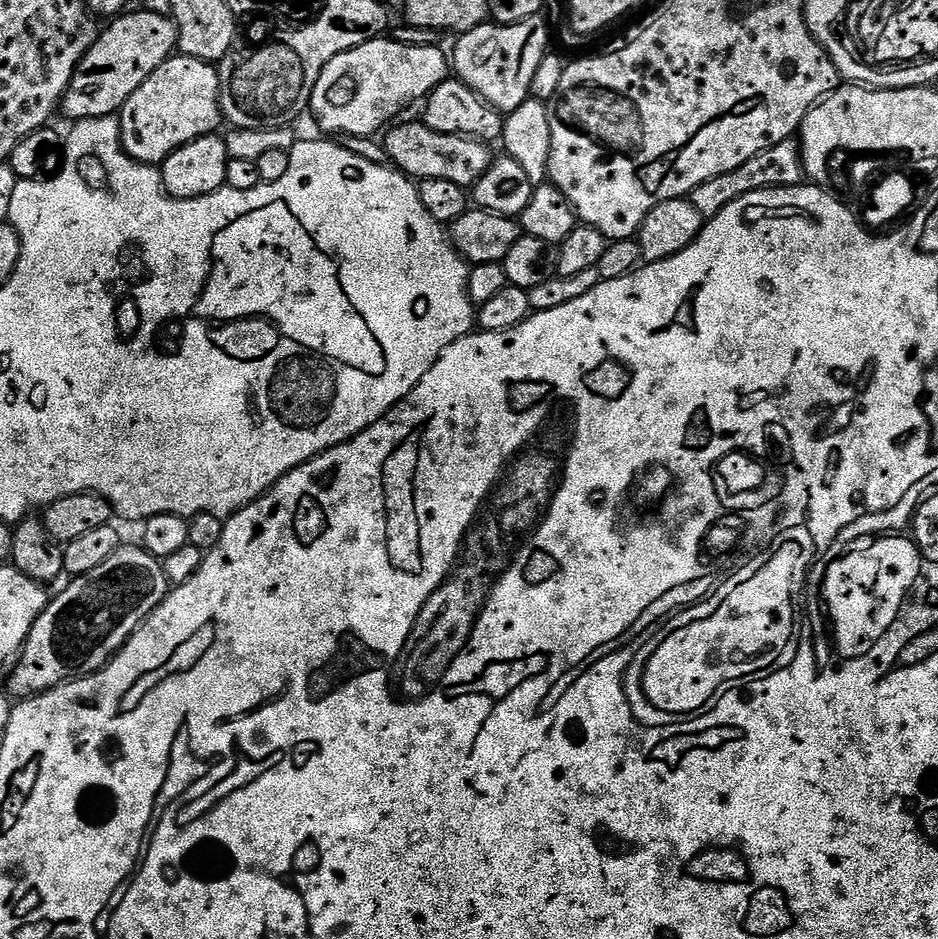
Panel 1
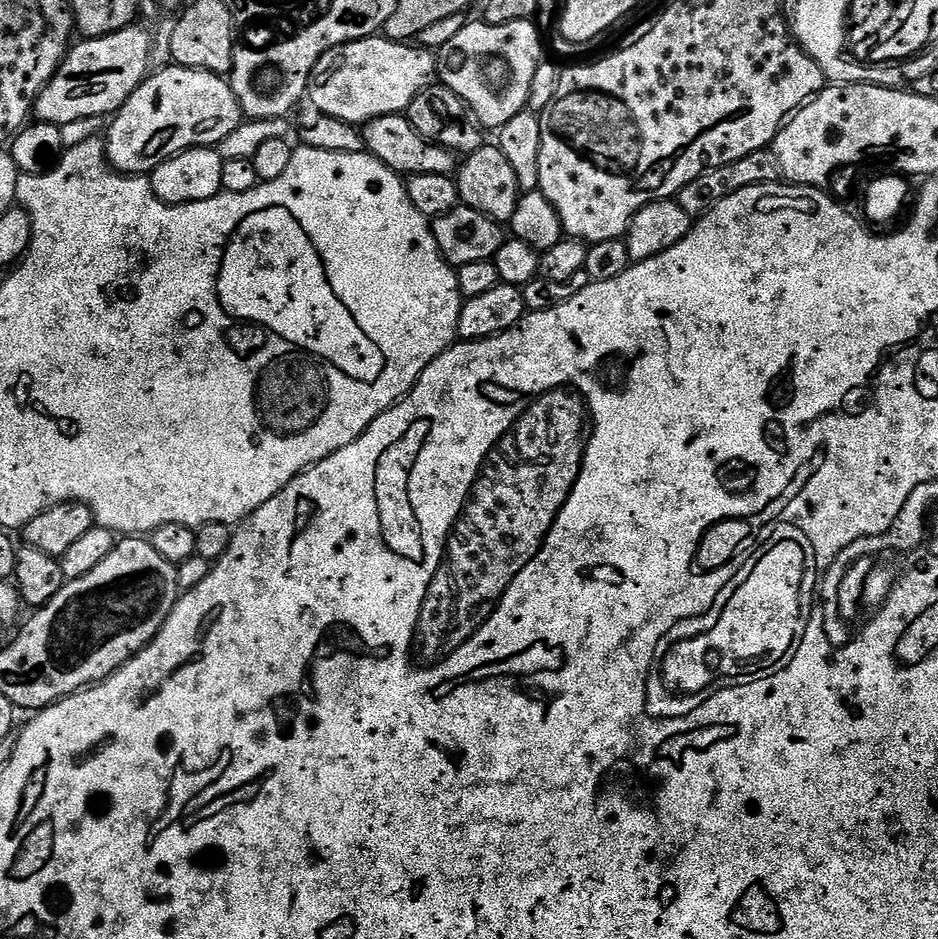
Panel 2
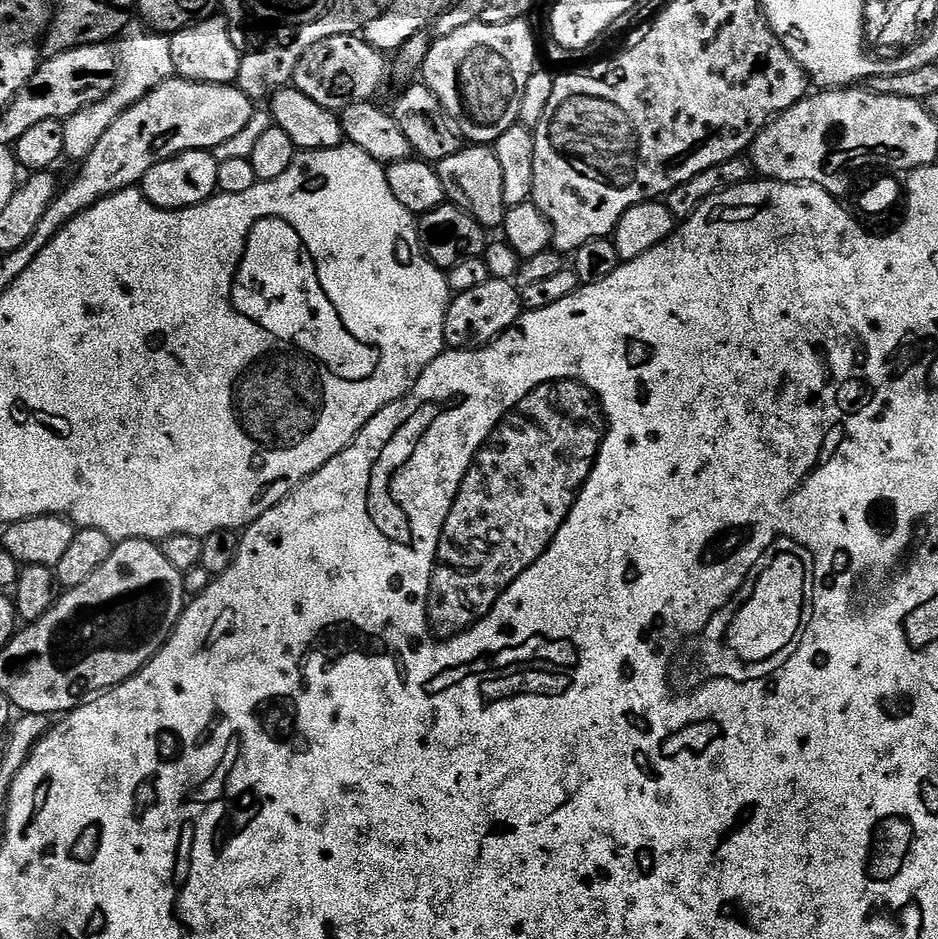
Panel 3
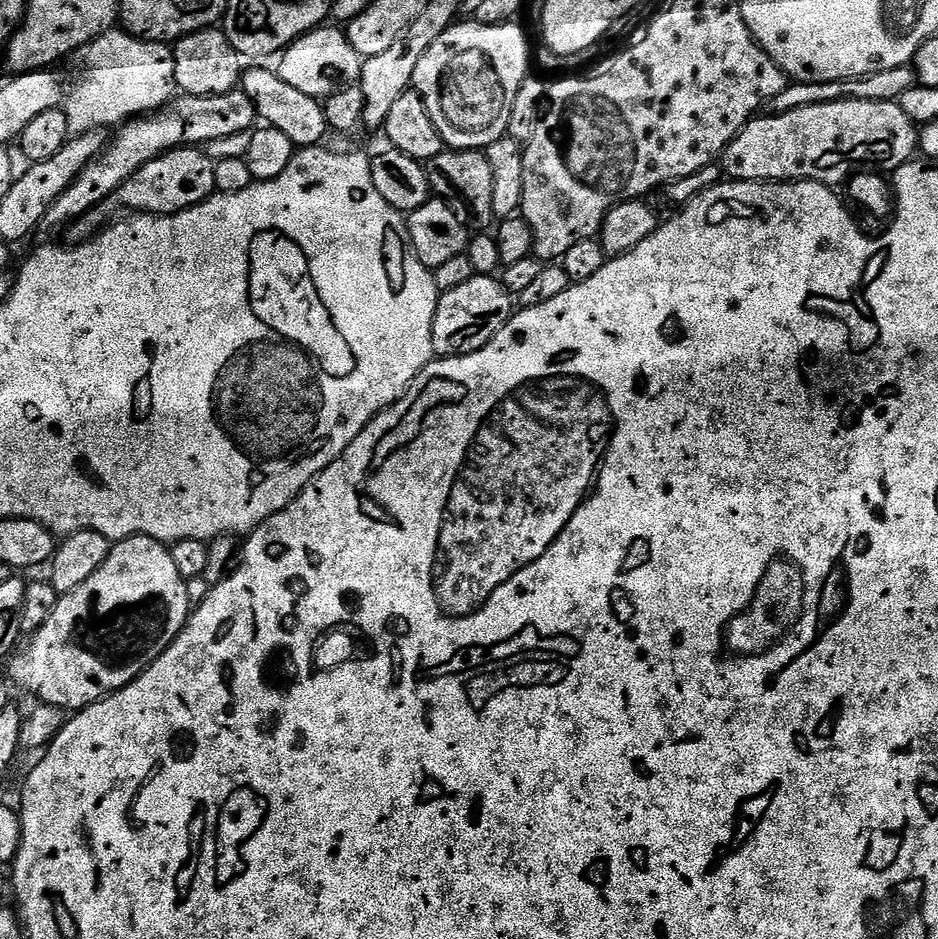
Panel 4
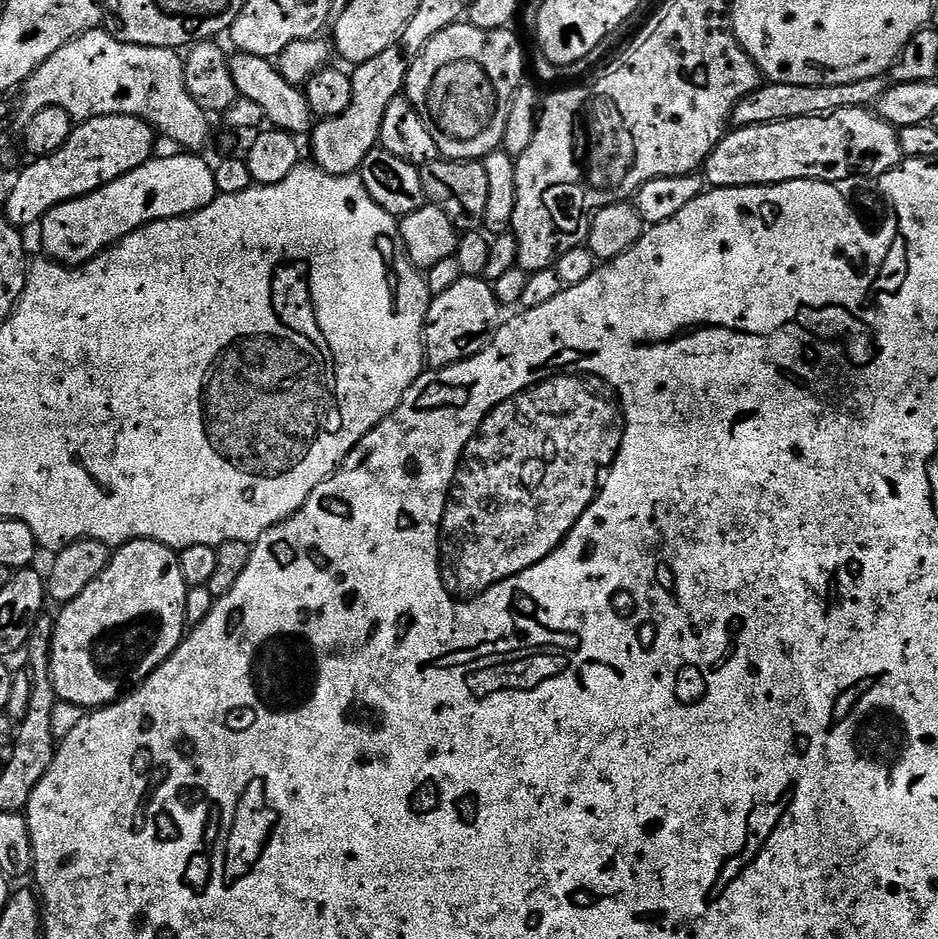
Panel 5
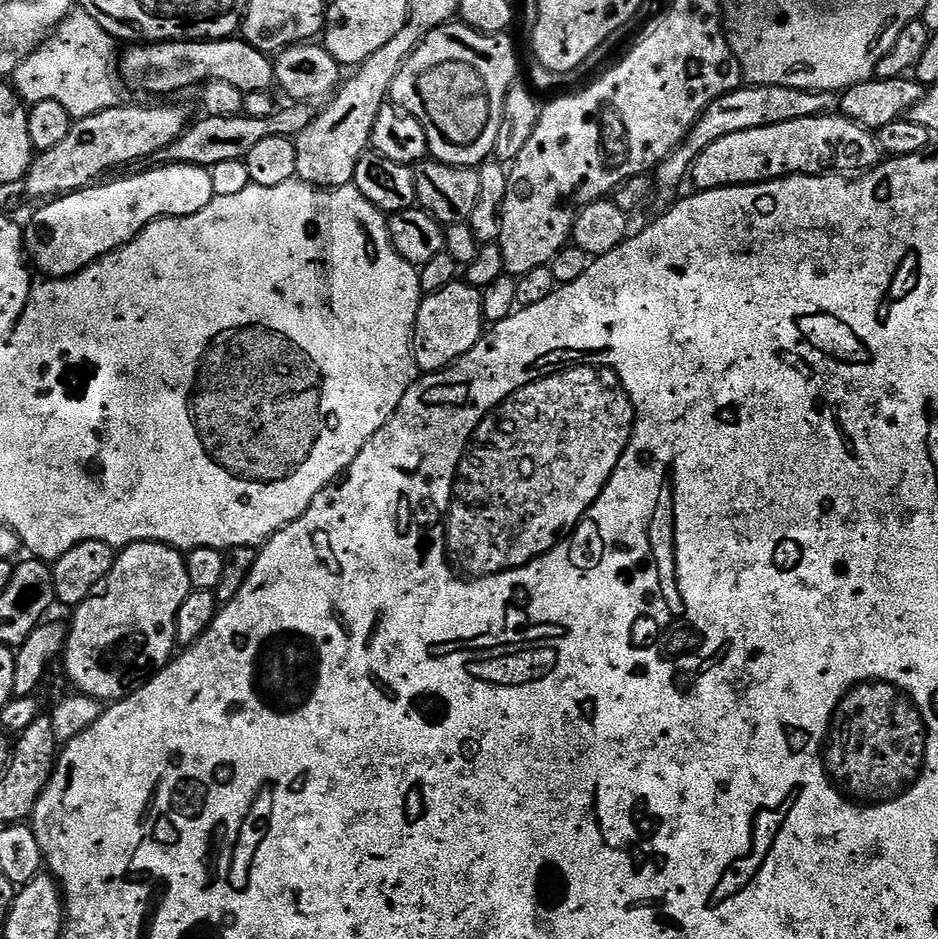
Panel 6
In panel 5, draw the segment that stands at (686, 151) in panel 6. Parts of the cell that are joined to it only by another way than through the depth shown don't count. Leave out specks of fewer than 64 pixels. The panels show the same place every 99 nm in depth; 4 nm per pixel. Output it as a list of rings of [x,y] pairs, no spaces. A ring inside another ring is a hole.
[[[884,76],[862,78],[862,82],[842,82],[838,86],[790,86],[789,84],[761,83],[746,98],[742,98],[732,108],[731,123],[736,128],[773,124],[790,118],[807,116],[828,116],[847,108],[871,109],[882,98],[889,81]]]

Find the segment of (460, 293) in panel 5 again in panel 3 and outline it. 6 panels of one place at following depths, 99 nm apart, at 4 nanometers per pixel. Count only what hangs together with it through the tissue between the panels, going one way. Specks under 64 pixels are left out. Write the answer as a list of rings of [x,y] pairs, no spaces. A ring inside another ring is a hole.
[[[491,279],[486,286],[477,286],[466,294],[452,296],[444,327],[445,345],[452,350],[471,350],[497,340],[520,317],[520,293],[521,289],[511,280]]]

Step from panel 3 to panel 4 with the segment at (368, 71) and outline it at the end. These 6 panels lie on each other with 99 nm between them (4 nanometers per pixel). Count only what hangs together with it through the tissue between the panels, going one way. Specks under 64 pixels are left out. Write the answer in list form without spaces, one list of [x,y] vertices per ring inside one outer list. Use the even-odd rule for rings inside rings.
[[[332,24],[312,29],[292,41],[281,53],[279,60],[279,64],[276,65],[279,77],[302,94],[319,100],[327,99],[344,88],[357,85],[364,61],[363,57],[350,46],[347,33],[341,27]]]

